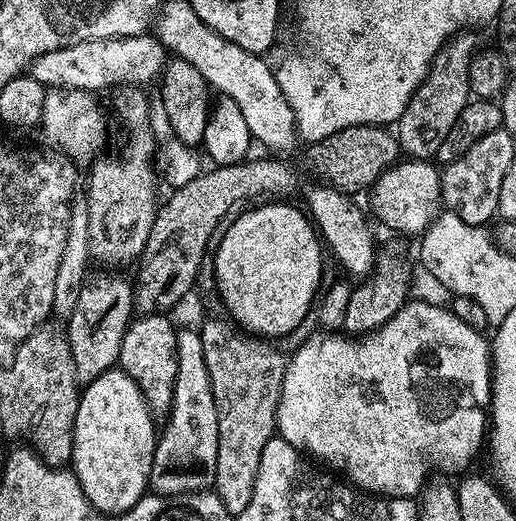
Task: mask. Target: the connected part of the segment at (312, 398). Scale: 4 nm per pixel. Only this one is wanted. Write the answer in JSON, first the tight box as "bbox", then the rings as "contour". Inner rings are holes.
{"bbox":[276,300,492,498],"contour":[[[407,300],[383,326],[361,337],[330,332],[325,335],[327,338],[308,339],[294,355],[289,355],[278,401],[276,430],[281,438],[315,459],[323,458],[327,467],[335,466],[330,467],[335,471],[346,470],[345,477],[357,489],[375,496],[414,498],[431,477],[434,466],[430,458],[438,458],[438,454],[434,454],[434,434],[430,434],[430,426],[418,426],[418,430],[414,430],[414,418],[410,418],[410,414],[414,414],[414,398],[406,398],[406,394],[410,394],[410,366],[414,366],[414,358],[426,362],[426,370],[434,370],[438,378],[462,382],[462,386],[470,390],[470,398],[478,398],[478,402],[490,398],[492,363],[487,335],[468,328],[468,324],[445,305],[414,301]],[[382,398],[386,398],[390,410],[394,410],[390,422],[382,422]]]}

